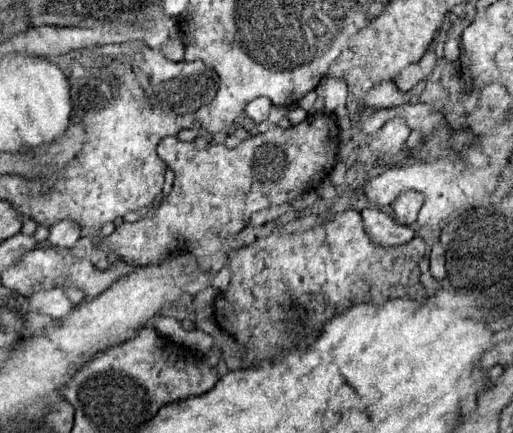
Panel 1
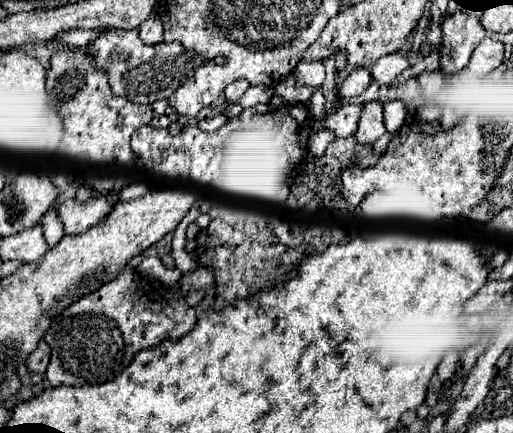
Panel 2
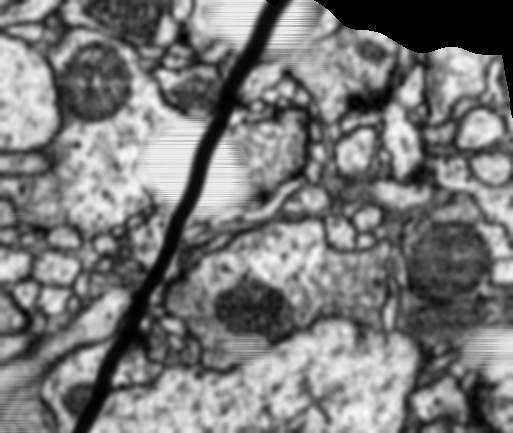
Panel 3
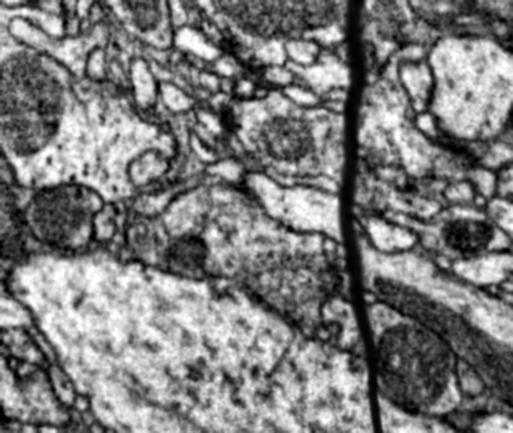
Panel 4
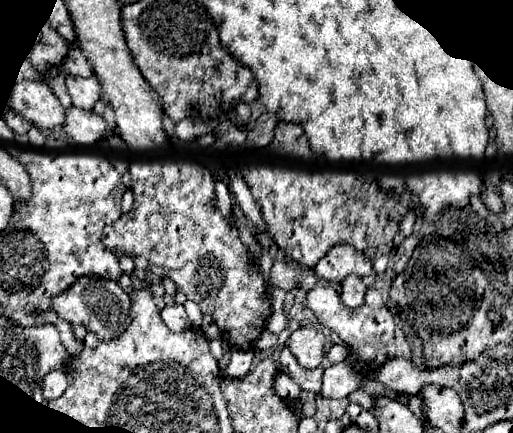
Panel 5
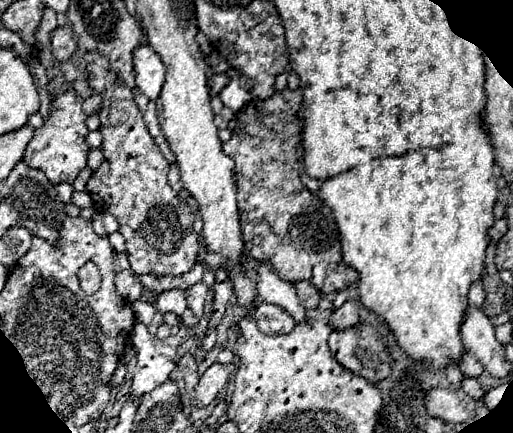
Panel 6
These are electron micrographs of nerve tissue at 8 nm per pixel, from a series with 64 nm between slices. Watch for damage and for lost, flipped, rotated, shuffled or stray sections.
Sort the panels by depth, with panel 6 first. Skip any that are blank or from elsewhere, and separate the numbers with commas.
6, 4, 2, 1, 5, 3

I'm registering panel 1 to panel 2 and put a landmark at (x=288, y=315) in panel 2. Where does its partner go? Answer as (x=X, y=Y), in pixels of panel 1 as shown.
(x=311, y=372)

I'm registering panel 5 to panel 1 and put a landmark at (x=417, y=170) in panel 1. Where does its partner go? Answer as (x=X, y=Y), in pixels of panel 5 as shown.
(x=344, y=334)

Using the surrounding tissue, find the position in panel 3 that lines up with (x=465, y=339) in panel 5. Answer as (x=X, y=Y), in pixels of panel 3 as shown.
(x=492, y=234)

